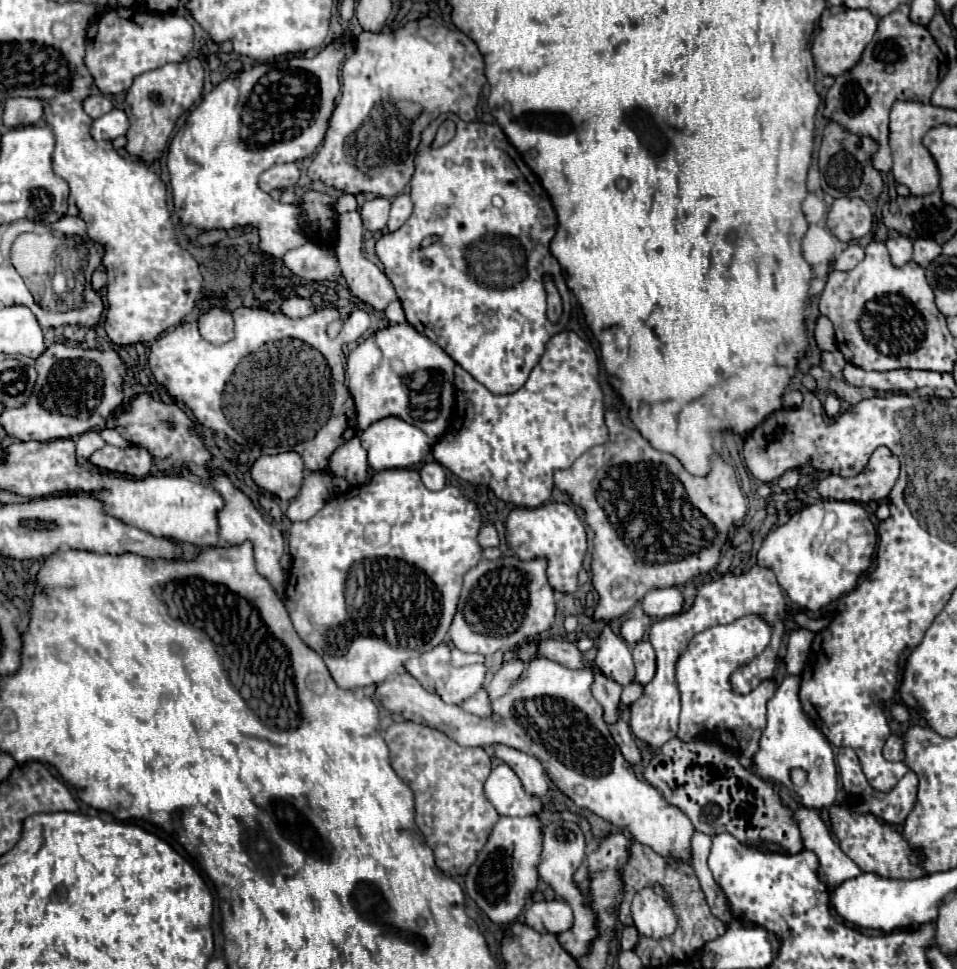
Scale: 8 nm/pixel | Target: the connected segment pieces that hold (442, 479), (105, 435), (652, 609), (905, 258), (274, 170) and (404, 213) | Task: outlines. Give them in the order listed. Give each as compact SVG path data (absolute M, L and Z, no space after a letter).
M437 462L426 463L420 470L421 481L428 489L438 491L446 484L446 474L442 466Z
M100 429L100 437L102 437L108 445L116 445L116 447L130 447L130 443L128 443L120 433L116 433L114 429Z
M678 587L668 589L656 589L644 595L642 599L642 611L652 619L664 619L668 615L676 615L682 609L682 595Z
M892 235L886 241L886 247L888 247L888 253L892 257L892 263L898 267L912 259L912 241L904 235Z
M284 163L284 165L272 165L260 175L260 189L270 193L272 189L288 189L296 185L300 177L300 171L294 163Z
M396 195L392 199L392 209L390 209L390 221L388 221L388 229L396 231L398 227L404 225L404 221L410 217L412 213L412 201L408 195Z

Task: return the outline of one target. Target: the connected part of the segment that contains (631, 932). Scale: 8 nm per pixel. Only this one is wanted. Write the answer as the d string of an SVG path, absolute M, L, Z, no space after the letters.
M634 925L622 929L622 949L634 949L638 945L638 931Z

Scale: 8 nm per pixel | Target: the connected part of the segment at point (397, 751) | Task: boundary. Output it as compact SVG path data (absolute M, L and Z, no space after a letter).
M412 721L392 723L382 737L390 751L392 769L414 793L416 825L434 851L436 865L448 875L464 875L500 817L484 797L484 781L490 775L488 753L484 749L464 749L444 733Z

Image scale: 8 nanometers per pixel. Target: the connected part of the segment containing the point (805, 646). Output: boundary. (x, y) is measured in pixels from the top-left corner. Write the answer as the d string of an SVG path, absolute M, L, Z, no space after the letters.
M796 629L786 645L786 671L790 675L800 675L811 652L814 633L808 629Z

